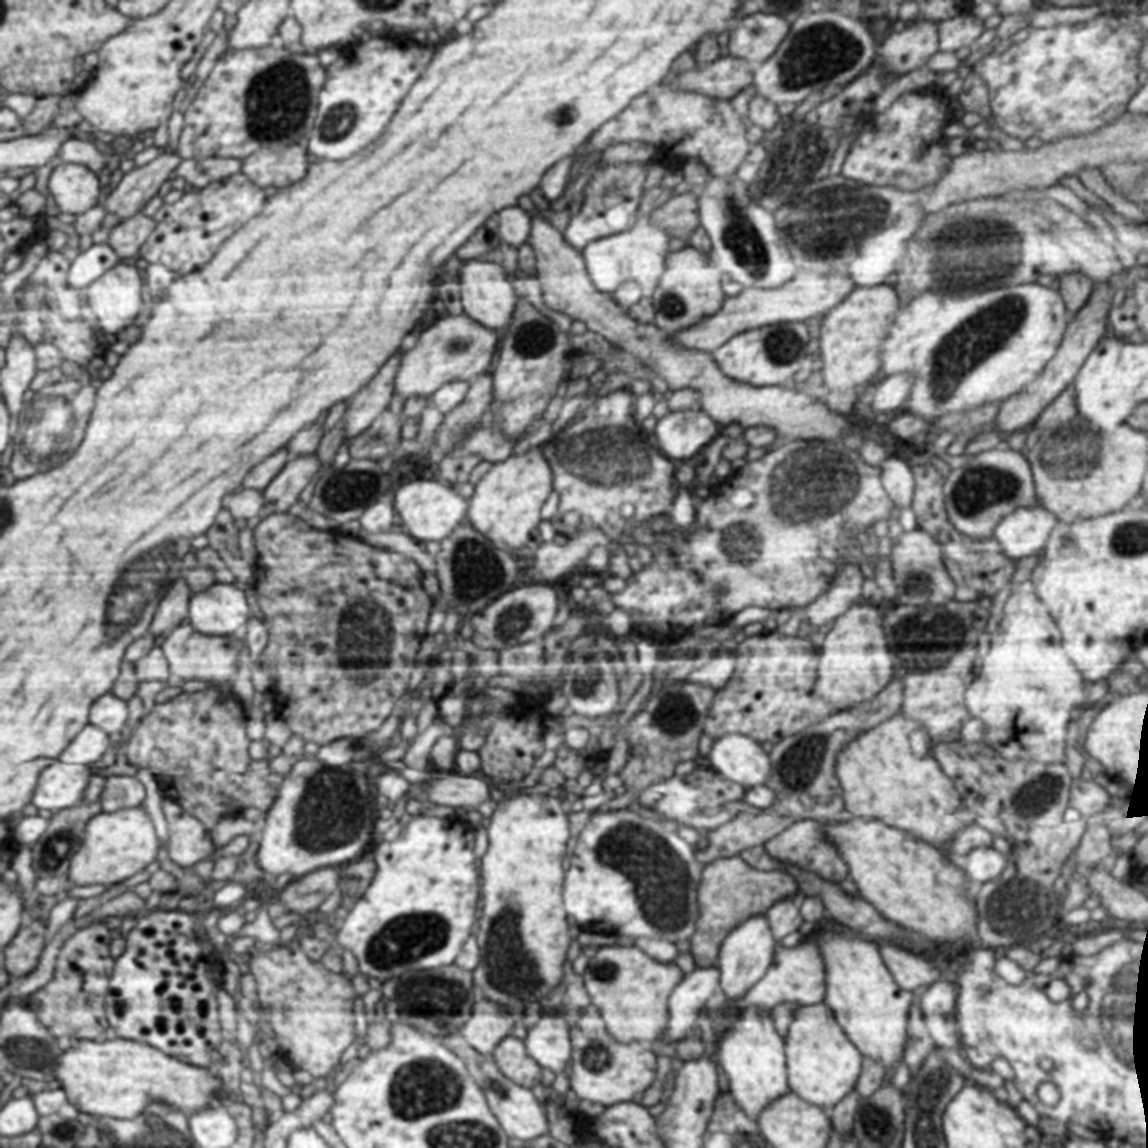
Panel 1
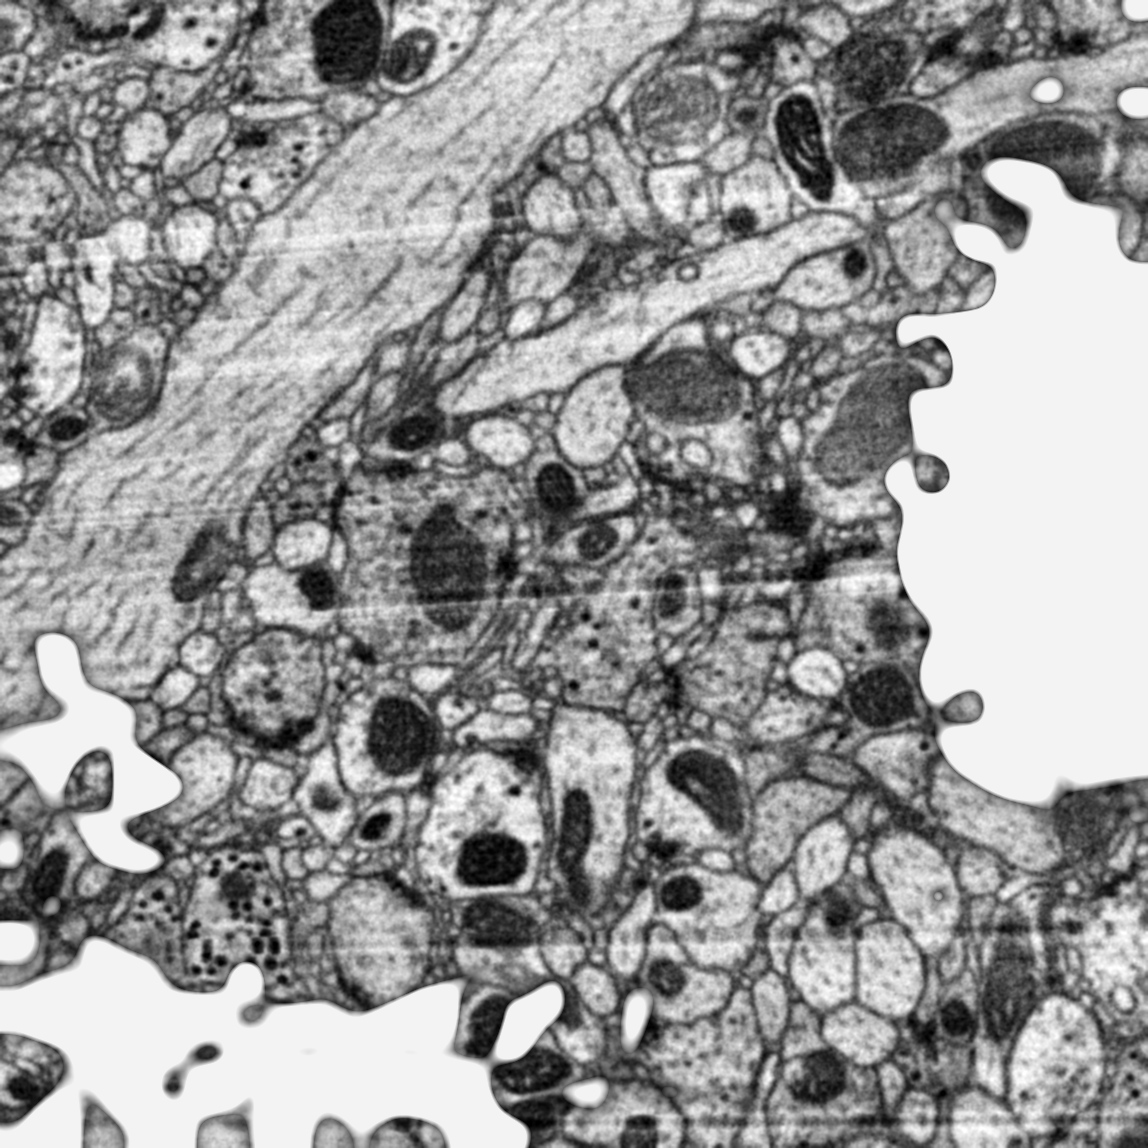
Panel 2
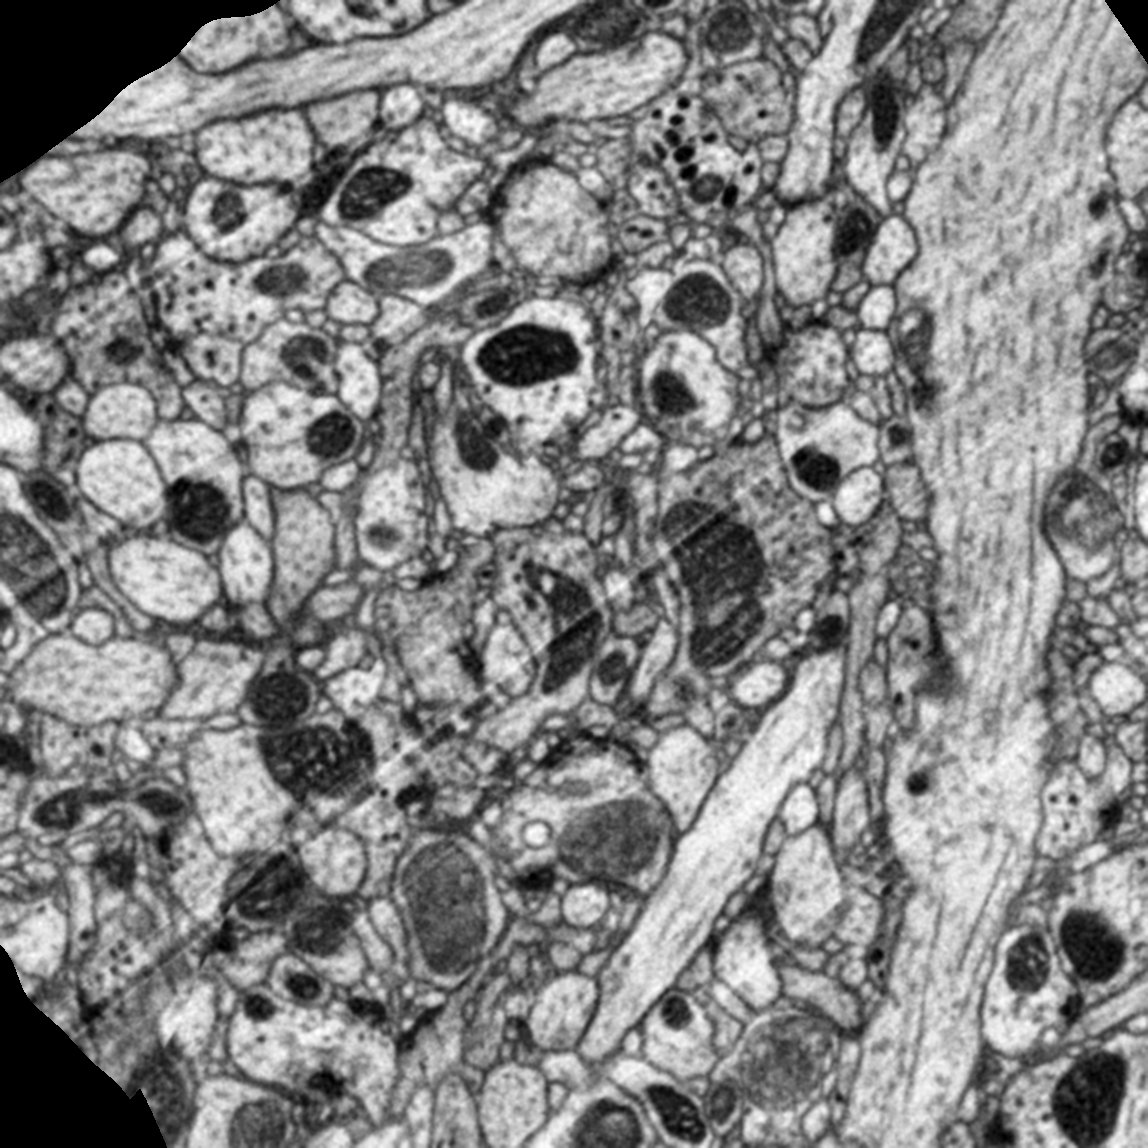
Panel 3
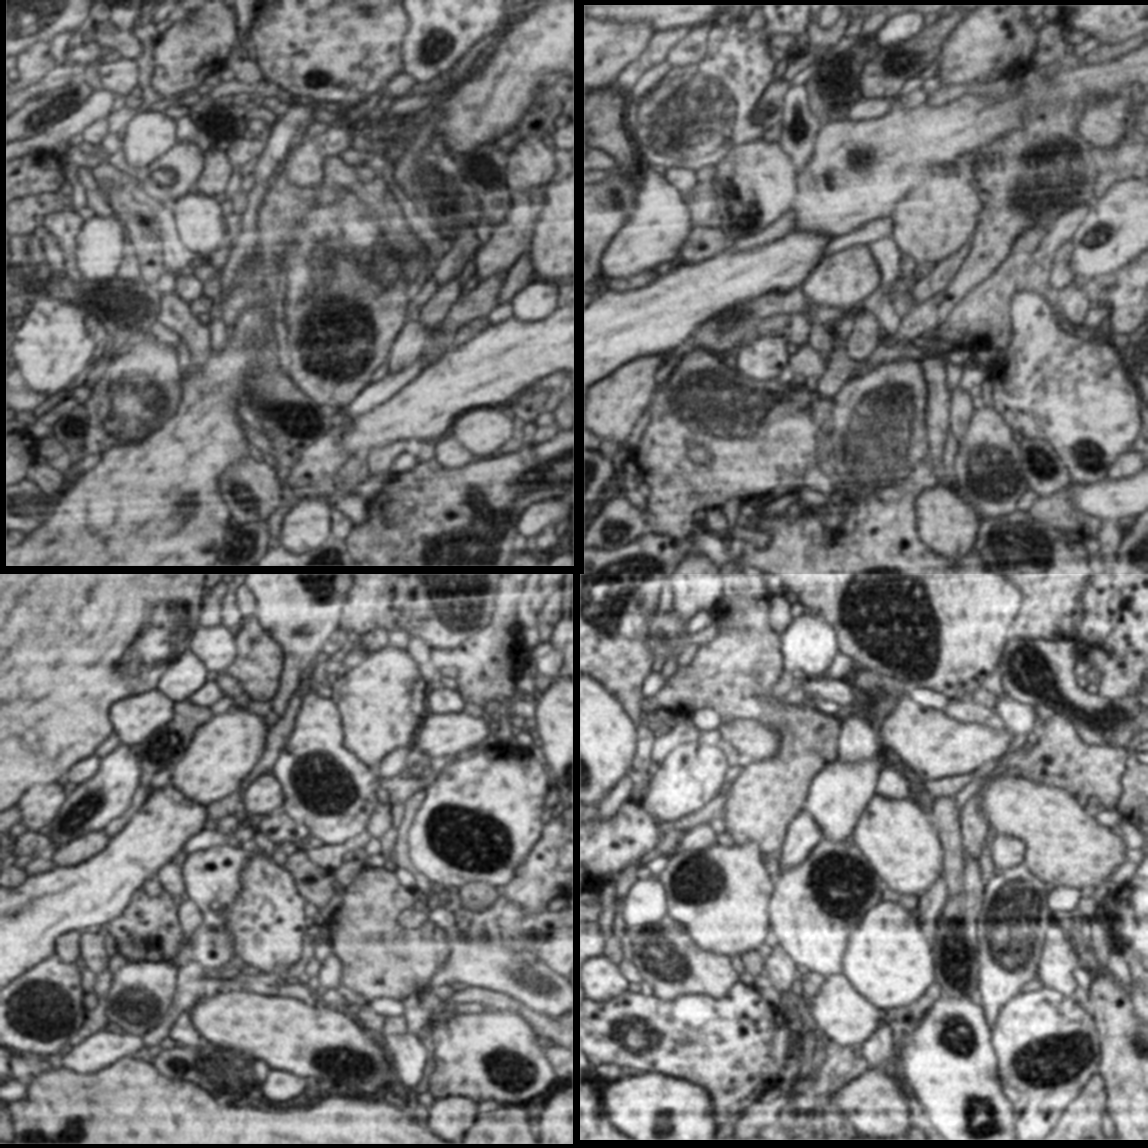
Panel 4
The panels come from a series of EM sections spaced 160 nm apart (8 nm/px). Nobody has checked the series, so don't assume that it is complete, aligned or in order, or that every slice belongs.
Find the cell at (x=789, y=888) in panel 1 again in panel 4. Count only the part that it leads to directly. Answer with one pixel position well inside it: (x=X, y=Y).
(x=732, y=674)

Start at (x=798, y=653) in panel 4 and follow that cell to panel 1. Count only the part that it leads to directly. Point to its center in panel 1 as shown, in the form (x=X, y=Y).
(x=738, y=758)

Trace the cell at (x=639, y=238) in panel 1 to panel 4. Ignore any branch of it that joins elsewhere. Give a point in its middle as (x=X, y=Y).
(x=654, y=234)

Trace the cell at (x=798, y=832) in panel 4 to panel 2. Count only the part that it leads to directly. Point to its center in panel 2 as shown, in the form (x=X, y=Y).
(x=781, y=893)

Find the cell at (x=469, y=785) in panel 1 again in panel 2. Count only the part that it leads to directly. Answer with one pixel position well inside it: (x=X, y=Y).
(x=488, y=725)

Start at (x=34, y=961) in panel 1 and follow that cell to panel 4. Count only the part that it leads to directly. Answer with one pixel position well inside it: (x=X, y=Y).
(x=73, y=853)

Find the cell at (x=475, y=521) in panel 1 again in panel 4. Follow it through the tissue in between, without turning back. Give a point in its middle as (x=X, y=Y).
(x=612, y=407)

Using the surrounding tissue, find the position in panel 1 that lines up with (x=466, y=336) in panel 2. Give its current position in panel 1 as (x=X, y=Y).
(x=391, y=404)

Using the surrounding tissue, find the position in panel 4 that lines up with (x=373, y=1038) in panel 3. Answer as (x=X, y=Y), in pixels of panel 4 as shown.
(x=1014, y=365)

